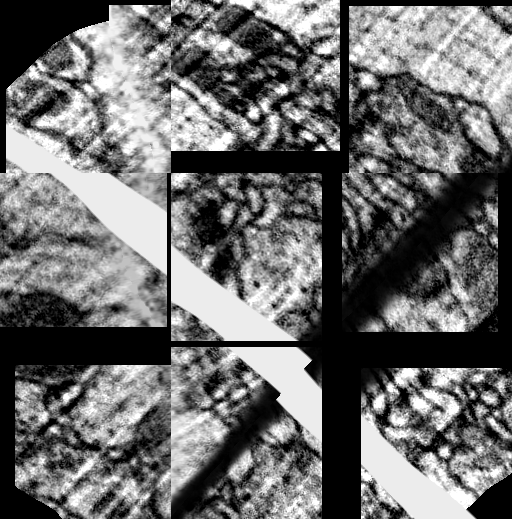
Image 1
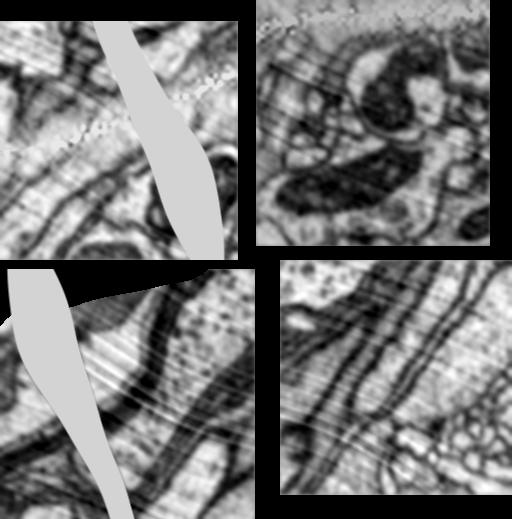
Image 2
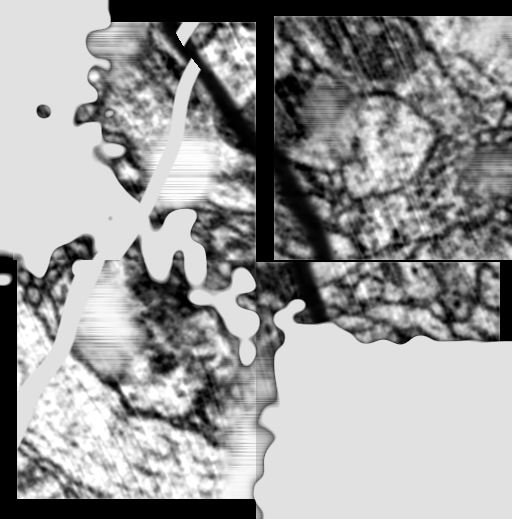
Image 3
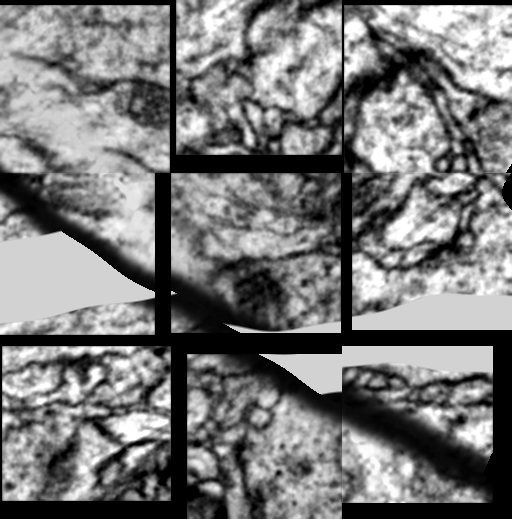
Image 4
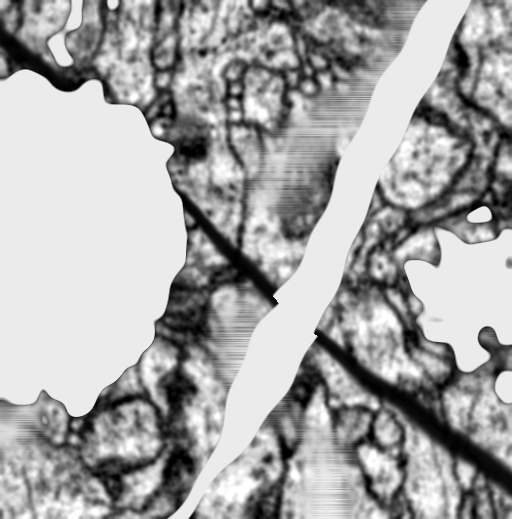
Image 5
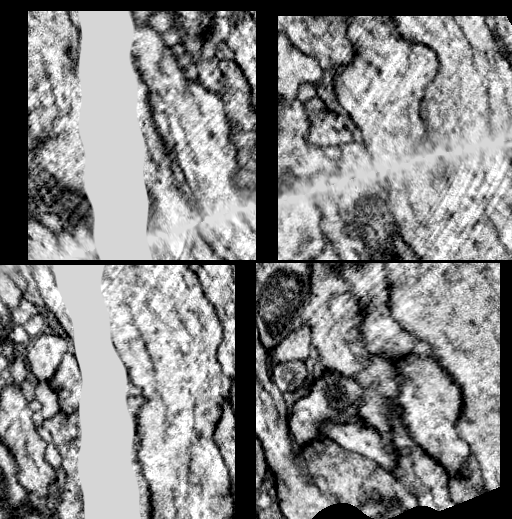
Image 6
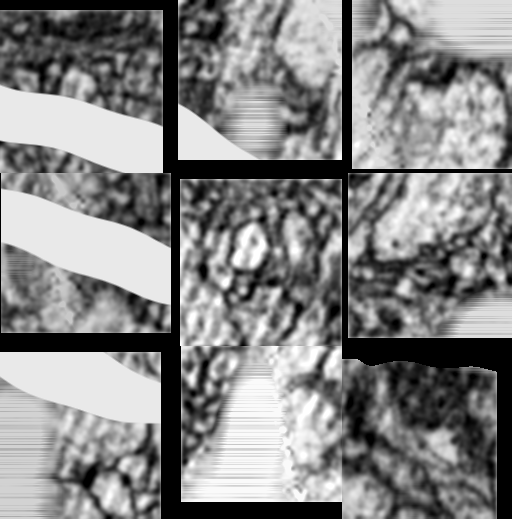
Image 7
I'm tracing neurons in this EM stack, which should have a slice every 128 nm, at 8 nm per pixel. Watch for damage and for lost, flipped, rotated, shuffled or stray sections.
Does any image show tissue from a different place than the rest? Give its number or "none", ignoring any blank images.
2

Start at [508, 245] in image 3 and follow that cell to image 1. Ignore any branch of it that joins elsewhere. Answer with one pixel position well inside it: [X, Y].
[287, 504]

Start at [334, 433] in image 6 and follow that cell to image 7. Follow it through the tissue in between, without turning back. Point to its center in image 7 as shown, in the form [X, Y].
[111, 494]

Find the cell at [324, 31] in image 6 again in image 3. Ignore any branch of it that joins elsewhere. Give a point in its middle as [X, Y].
[234, 62]

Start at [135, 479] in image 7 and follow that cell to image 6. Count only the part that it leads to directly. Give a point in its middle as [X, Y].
[293, 347]

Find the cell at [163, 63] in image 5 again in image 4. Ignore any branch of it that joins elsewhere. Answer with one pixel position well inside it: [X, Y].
[471, 390]

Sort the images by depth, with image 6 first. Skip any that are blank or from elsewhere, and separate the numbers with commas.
6, 4, 5, 7, 1, 3

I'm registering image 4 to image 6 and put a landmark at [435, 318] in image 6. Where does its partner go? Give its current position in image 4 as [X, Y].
[69, 64]

